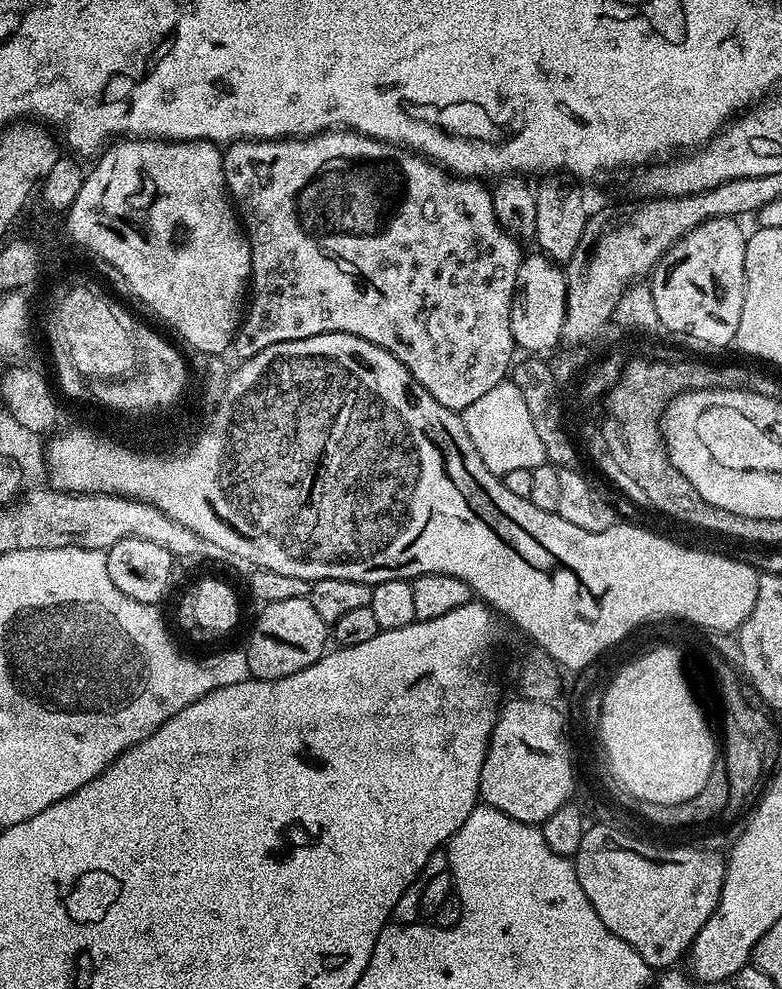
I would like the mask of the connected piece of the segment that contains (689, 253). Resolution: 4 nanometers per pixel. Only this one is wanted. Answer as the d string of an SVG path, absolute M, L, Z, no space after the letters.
M714 217L690 230L670 249L650 276L660 327L666 333L697 340L708 348L733 343L742 318L746 232L733 217Z

